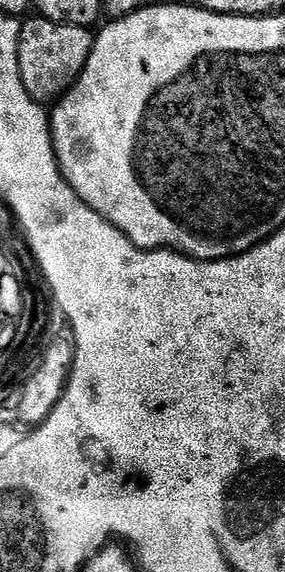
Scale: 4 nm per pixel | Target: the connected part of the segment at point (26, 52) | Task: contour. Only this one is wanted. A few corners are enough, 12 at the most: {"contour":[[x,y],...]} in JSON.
{"contour":[[39,16],[20,27],[18,72],[52,104],[90,60],[89,27]]}

